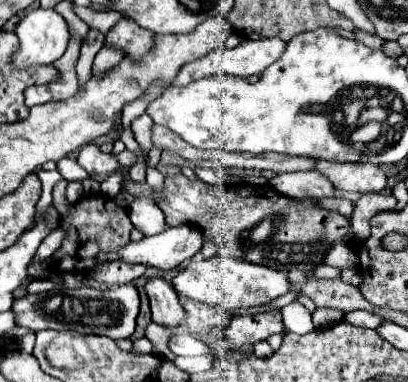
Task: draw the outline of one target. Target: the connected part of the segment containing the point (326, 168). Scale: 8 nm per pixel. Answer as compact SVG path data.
M319 159L315 169L323 173L339 191L377 193L387 185L387 177L379 165L373 163L331 163Z

